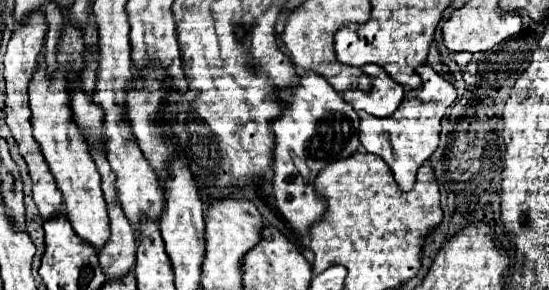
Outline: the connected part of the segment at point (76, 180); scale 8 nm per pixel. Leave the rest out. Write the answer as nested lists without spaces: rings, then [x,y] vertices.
[[[65,21],[65,29],[61,35],[61,51],[57,53],[59,69],[55,71],[55,75],[47,75],[45,59],[39,59],[39,67],[29,85],[29,103],[33,111],[33,137],[41,145],[49,171],[55,177],[59,191],[63,193],[65,215],[73,231],[99,253],[109,237],[107,205],[101,193],[97,167],[91,157],[87,157],[87,149],[83,149],[83,137],[79,137],[79,133],[75,133],[75,125],[71,125],[71,109],[67,109],[67,85],[63,85],[63,69],[79,69],[79,49],[83,49],[81,29]]]

